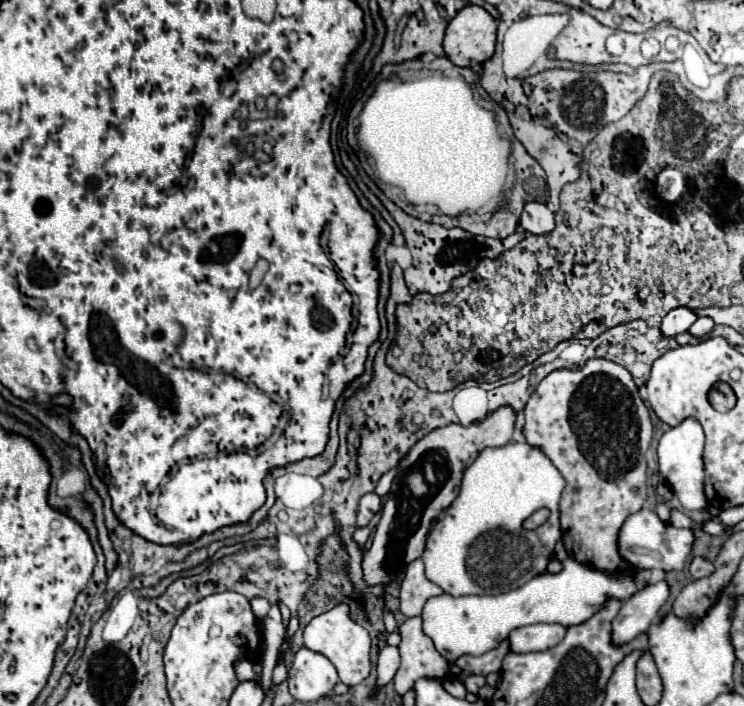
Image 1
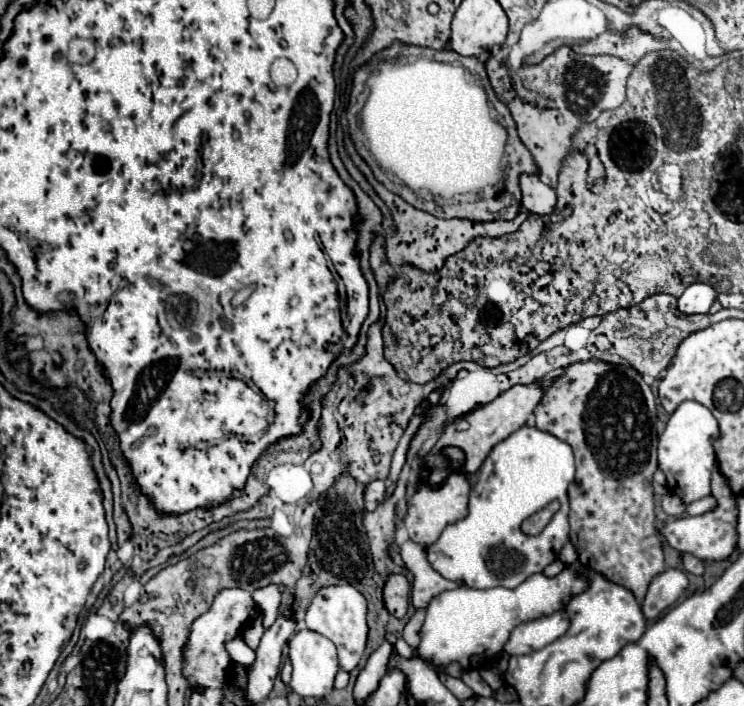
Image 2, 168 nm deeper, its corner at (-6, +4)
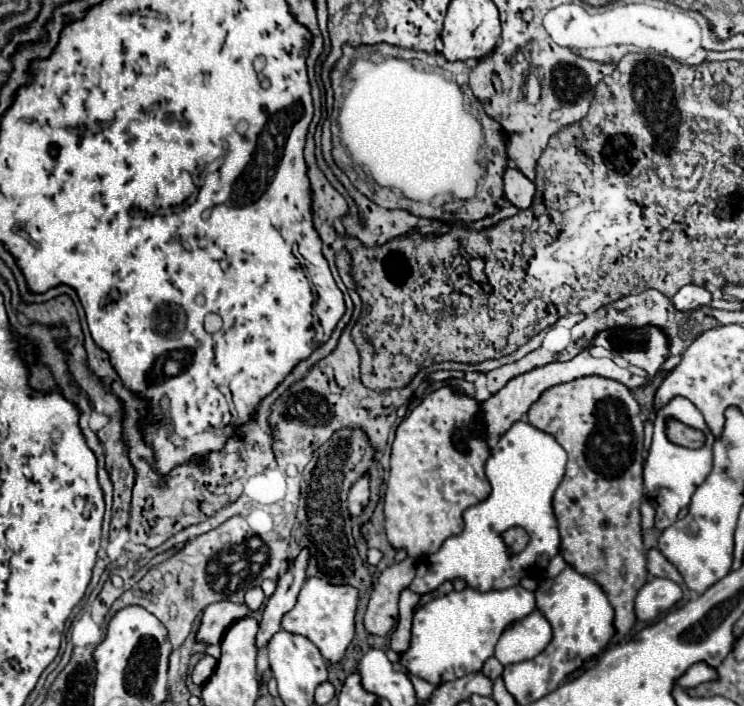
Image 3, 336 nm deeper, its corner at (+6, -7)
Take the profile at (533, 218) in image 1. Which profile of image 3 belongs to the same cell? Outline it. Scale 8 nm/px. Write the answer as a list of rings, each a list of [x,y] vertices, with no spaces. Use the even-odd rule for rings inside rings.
[[[508,168],[504,174],[504,194],[518,210],[526,210],[534,202],[536,186],[522,172]]]

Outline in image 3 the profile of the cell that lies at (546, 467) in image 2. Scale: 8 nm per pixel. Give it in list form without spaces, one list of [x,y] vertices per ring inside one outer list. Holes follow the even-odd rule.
[[[516,422],[490,450],[486,462],[486,478],[492,486],[490,496],[464,512],[464,530],[460,534],[450,536],[438,552],[418,558],[416,578],[408,588],[416,594],[426,594],[446,580],[464,580],[472,590],[492,592],[518,586],[526,576],[544,574],[548,562],[560,550],[552,496],[564,478],[564,468],[566,452],[550,434],[528,422]],[[514,526],[524,526],[530,534],[530,542],[520,554],[510,552],[502,538],[502,532]]]

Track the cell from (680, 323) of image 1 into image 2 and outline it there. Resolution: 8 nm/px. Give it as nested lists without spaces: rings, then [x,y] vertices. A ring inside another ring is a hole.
[[[692,283],[684,289],[684,293],[678,299],[678,309],[682,313],[708,313],[714,299],[716,299],[716,291],[706,285],[706,283]]]

